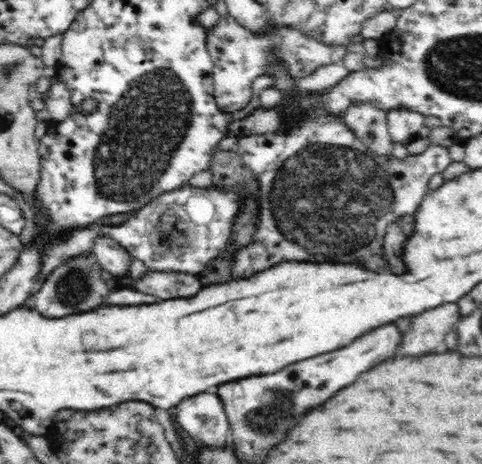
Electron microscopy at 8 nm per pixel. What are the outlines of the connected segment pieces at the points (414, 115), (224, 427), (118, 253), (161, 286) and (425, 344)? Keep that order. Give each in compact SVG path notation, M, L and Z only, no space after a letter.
M390 109L386 114L386 123L392 142L408 145L424 126L424 118L424 115L410 109Z
M198 394L182 400L172 414L182 428L202 446L222 448L228 438L228 420L216 394Z
M99 237L92 246L92 254L114 281L128 274L132 256L112 237Z
M148 272L146 276L135 281L135 289L144 294L158 296L160 300L172 300L178 296L196 296L200 282L190 274L176 272Z
M449 303L414 316L409 326L410 332L403 334L398 356L424 356L440 352L444 336L454 330L456 320L460 320L460 310L456 303Z

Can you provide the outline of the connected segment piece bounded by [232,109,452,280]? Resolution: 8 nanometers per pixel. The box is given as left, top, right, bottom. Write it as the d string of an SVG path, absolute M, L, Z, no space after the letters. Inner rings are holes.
M310 109L303 117L294 117L289 120L291 127L275 133L263 135L248 135L238 138L233 148L241 157L242 164L260 183L260 196L258 196L258 216L256 233L252 244L234 252L232 262L232 280L240 280L252 276L254 272L262 272L272 268L278 262L286 260L310 260L314 264L366 264L366 268L384 272L388 264L384 260L382 242L384 234L378 230L378 220L390 216L400 220L406 214L414 214L421 206L428 189L428 182L435 174L442 173L452 162L448 149L444 146L430 144L424 152L420 153L420 166L418 155L416 158L408 156L403 159L384 157L370 150L346 126L342 117L326 115L322 109ZM380 232L380 248L354 248L366 246L374 236Z

